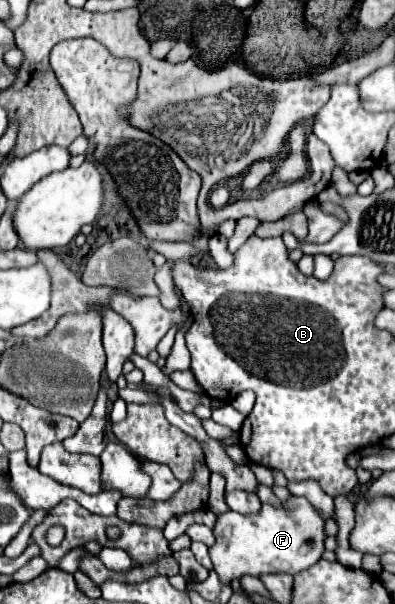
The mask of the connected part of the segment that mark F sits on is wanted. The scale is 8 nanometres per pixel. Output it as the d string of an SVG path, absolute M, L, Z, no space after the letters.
M294 495L282 501L282 507L262 503L260 513L256 515L240 515L236 511L228 511L216 519L216 527L212 529L216 537L216 543L210 547L210 559L214 563L214 571L224 583L230 583L234 577L240 579L242 575L254 575L254 577L262 573L296 575L322 559L324 541L326 541L324 525L326 525L326 519L316 511L316 507L312 507L304 497L294 497Z

